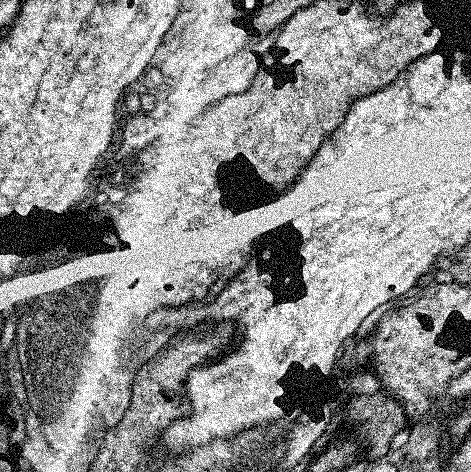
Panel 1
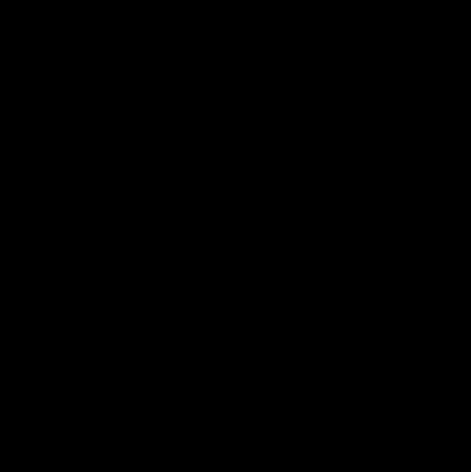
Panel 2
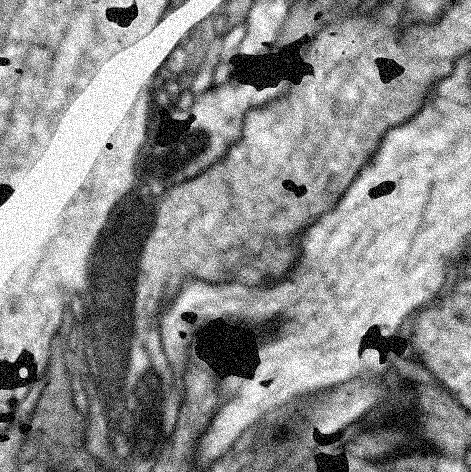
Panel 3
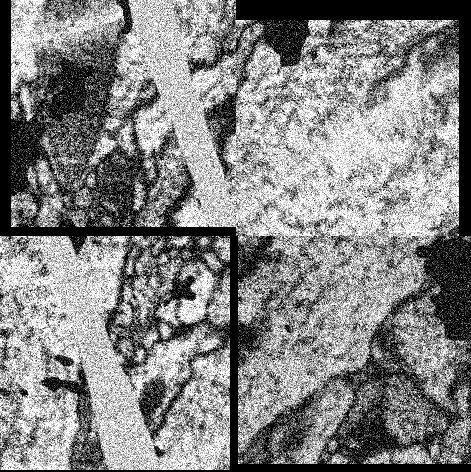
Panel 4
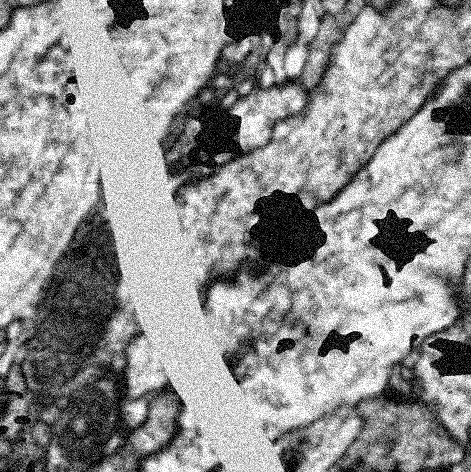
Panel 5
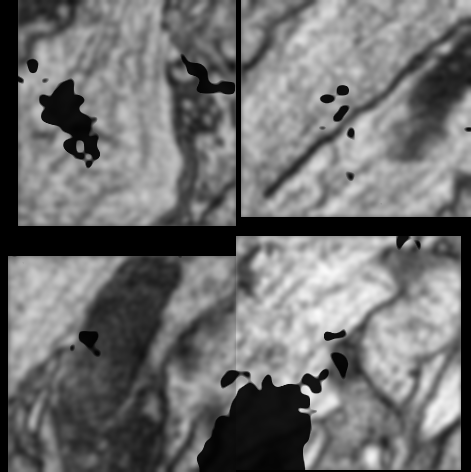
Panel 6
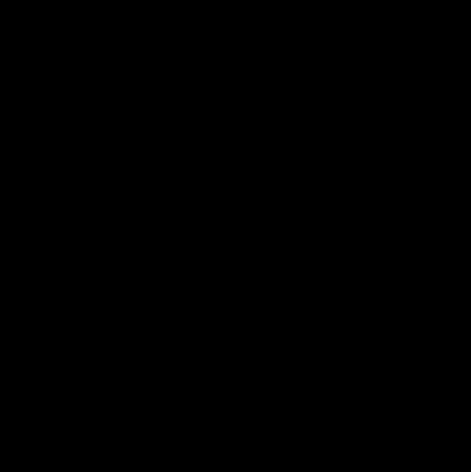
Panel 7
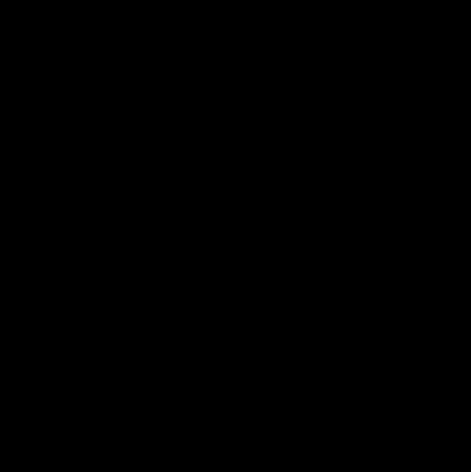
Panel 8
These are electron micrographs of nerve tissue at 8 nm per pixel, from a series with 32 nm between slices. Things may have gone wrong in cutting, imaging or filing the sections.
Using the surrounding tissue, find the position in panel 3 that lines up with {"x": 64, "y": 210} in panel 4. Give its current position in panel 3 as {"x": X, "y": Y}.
{"x": 108, "y": 429}

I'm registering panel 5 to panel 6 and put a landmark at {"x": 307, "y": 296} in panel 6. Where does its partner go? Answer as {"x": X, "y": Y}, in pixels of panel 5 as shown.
{"x": 355, "y": 304}

